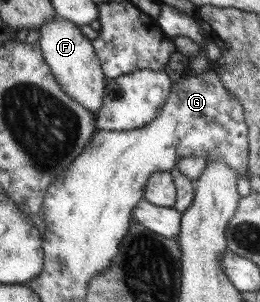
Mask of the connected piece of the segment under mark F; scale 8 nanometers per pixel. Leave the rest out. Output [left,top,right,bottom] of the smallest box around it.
[36,16,107,114]

